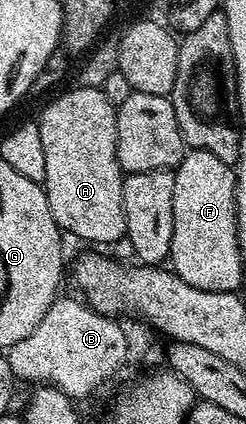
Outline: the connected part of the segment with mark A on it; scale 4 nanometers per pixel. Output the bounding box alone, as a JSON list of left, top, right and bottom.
[37,85,127,243]

